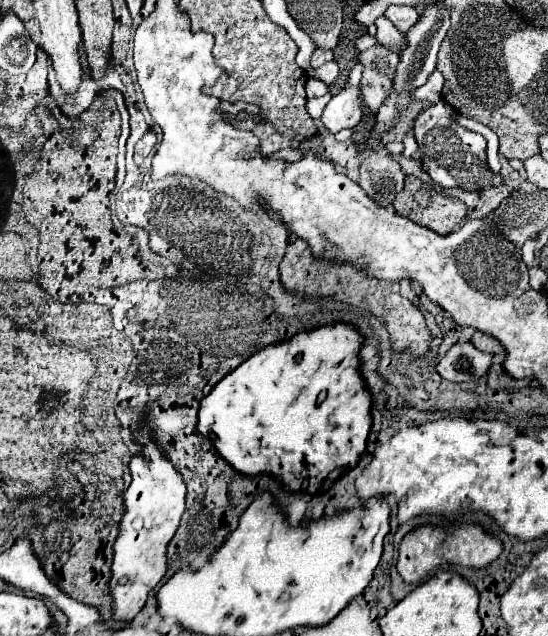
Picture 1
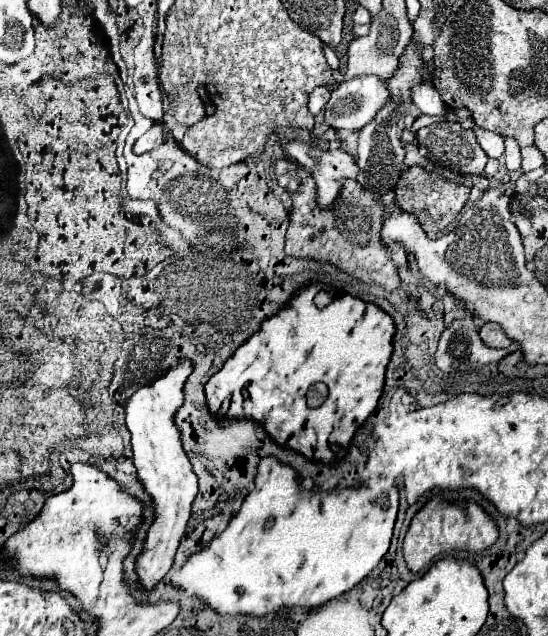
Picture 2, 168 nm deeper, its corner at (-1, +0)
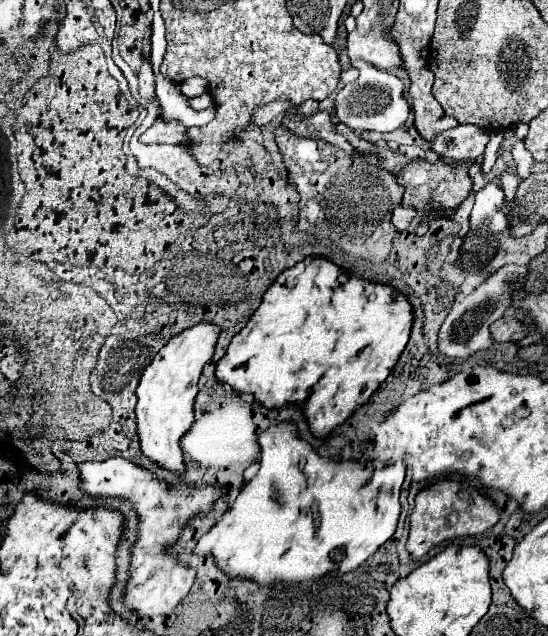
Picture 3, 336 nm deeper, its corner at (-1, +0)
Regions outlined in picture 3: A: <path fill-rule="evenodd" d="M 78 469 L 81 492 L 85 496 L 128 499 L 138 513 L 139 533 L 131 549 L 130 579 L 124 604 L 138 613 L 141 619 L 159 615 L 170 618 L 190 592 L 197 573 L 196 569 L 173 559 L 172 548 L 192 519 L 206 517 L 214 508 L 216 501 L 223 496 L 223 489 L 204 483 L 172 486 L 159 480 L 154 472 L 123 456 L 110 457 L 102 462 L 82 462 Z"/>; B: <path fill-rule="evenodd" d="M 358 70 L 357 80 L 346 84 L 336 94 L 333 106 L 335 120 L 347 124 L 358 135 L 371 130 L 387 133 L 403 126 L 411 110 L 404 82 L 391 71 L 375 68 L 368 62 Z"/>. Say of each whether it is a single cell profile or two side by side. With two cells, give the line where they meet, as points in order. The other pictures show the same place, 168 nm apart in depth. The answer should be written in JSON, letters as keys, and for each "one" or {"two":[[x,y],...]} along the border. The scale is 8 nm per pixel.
{"A":"one","B":"one"}

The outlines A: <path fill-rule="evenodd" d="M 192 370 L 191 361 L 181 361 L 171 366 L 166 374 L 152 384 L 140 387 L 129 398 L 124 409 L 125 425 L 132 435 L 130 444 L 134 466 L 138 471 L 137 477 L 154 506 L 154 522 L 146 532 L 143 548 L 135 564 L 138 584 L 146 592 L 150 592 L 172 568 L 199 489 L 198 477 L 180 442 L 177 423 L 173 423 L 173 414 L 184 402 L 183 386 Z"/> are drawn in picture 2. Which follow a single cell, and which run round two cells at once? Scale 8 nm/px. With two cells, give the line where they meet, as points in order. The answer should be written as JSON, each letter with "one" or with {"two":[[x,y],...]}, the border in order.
{"A":"one"}

